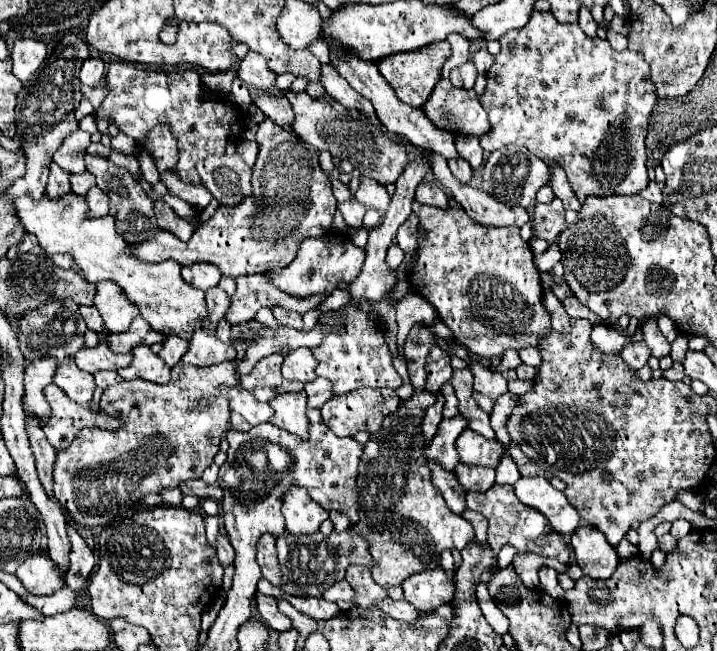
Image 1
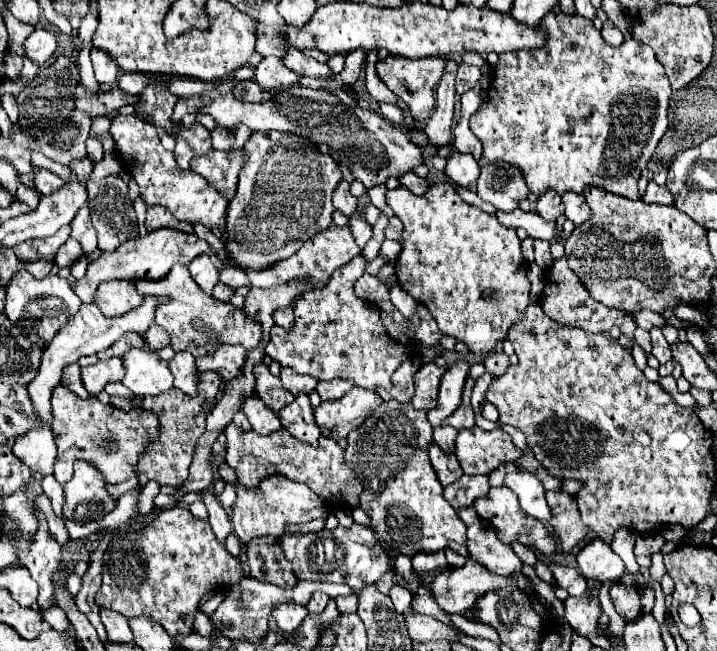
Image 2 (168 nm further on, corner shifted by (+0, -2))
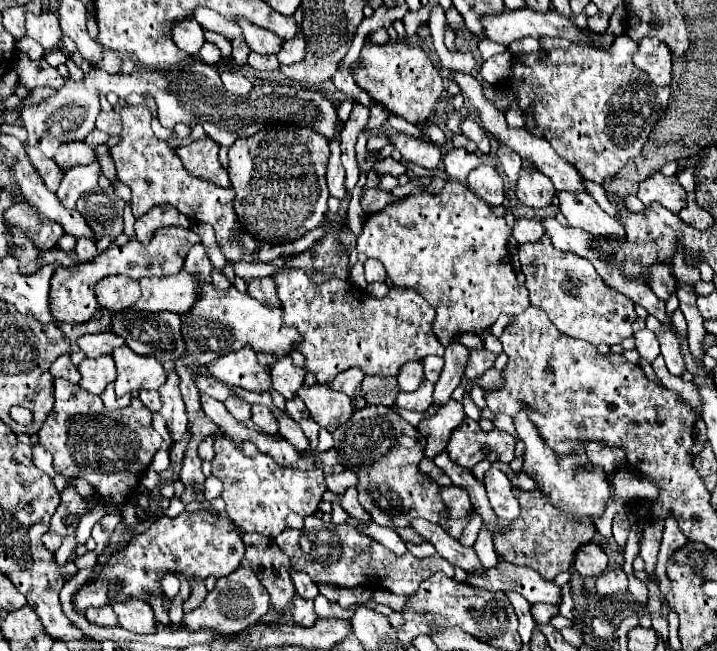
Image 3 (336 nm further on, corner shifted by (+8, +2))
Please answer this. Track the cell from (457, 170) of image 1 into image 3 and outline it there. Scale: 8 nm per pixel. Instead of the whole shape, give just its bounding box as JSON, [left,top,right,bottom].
[442,149,482,183]

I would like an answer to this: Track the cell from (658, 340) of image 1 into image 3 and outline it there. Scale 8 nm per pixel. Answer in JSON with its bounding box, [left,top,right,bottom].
[634,329,660,363]

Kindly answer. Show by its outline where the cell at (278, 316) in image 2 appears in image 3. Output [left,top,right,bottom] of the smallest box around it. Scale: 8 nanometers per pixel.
[248,277,280,307]

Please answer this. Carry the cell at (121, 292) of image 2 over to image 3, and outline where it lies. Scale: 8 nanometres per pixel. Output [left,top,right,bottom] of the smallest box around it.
[94,275,140,311]

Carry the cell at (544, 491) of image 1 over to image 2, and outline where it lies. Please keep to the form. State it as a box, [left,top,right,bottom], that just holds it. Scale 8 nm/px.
[504,471,552,525]

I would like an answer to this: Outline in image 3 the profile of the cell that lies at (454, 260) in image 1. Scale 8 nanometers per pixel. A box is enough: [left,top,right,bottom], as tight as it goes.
[356,181,530,345]

